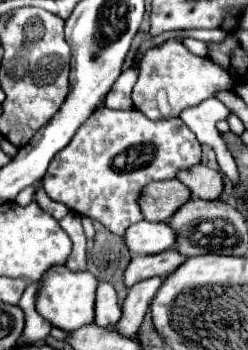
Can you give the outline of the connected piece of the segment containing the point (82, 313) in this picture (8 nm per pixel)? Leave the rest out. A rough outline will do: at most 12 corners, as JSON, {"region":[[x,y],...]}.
{"region":[[53,266],[35,308],[65,332],[93,322],[97,278]]}

